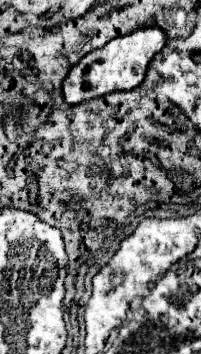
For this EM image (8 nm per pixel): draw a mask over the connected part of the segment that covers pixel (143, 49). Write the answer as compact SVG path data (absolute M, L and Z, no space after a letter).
M140 28L140 32L130 32L128 36L118 36L116 40L110 40L106 46L86 54L76 66L72 66L68 78L62 84L64 100L68 104L80 104L84 100L98 98L110 92L136 88L144 80L148 64L164 46L166 36L164 32L160 32L160 28Z

